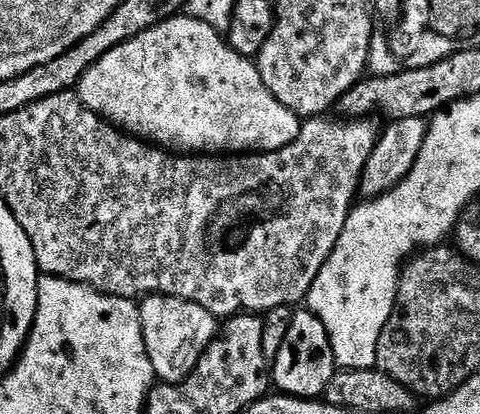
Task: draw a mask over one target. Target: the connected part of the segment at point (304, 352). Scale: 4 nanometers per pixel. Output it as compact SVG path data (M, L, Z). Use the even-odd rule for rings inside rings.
M309 310L301 311L295 311L292 326L288 326L288 338L284 338L284 346L280 346L280 354L276 354L272 362L272 380L279 393L299 398L318 398L325 393L336 371L332 342L320 318Z

